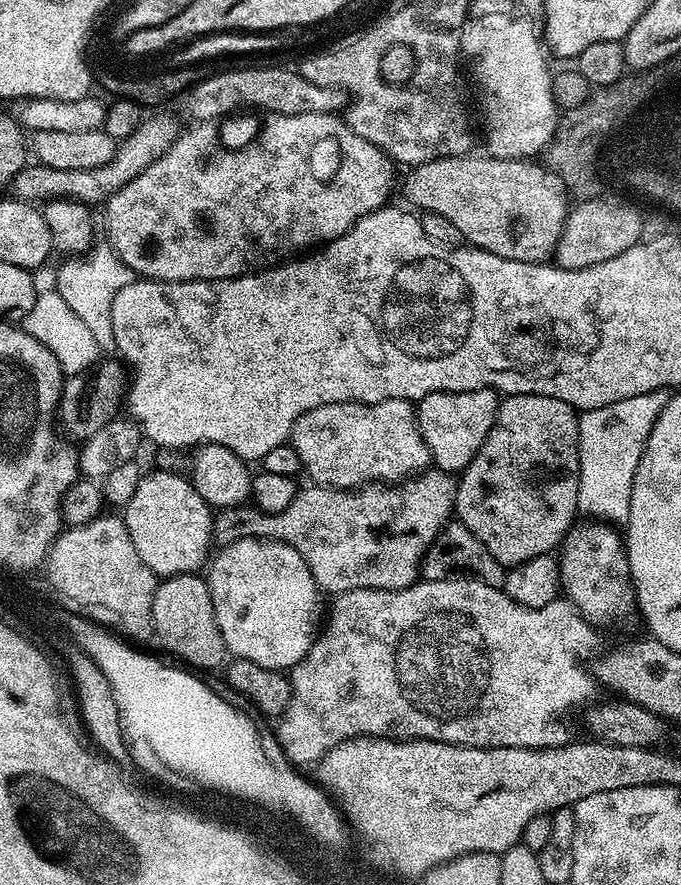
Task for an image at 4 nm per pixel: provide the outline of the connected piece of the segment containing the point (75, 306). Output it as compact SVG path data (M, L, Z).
M96 246L79 256L61 259L64 261L61 262L60 269L56 272L54 289L62 296L63 301L70 306L71 310L78 314L79 320L87 325L101 353L108 354L116 347L112 325L114 294L118 294L122 286L132 283L134 273L117 258L111 247L103 247Z

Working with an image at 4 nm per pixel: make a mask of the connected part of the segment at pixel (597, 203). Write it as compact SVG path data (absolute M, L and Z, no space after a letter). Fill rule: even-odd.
M608 194L597 200L582 201L569 211L556 243L556 267L582 270L598 266L598 262L606 262L606 258L618 258L622 250L630 250L630 246L640 243L645 232L639 210L624 200L615 200L614 197L616 196Z

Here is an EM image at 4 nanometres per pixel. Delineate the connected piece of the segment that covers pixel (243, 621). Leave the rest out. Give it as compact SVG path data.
M239 540L223 545L207 565L206 579L214 602L214 618L222 630L224 647L235 658L258 662L258 666L291 670L312 648L322 628L320 596L322 589L310 574L307 562L294 550L277 540Z

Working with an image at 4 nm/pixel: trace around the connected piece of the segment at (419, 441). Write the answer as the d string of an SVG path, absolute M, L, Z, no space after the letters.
M387 400L377 404L327 404L302 414L292 427L290 445L297 452L300 467L313 485L355 490L377 482L404 482L423 473L432 464L426 442L416 425L411 400Z

